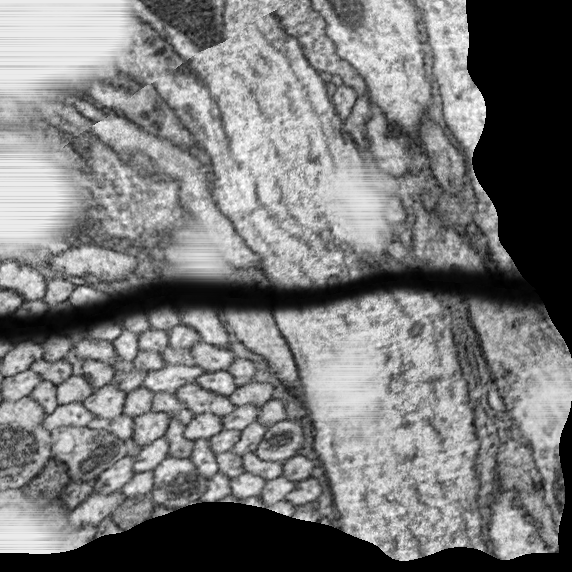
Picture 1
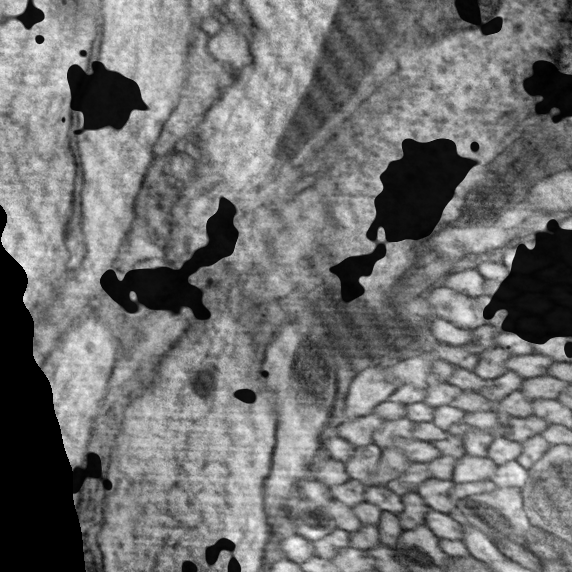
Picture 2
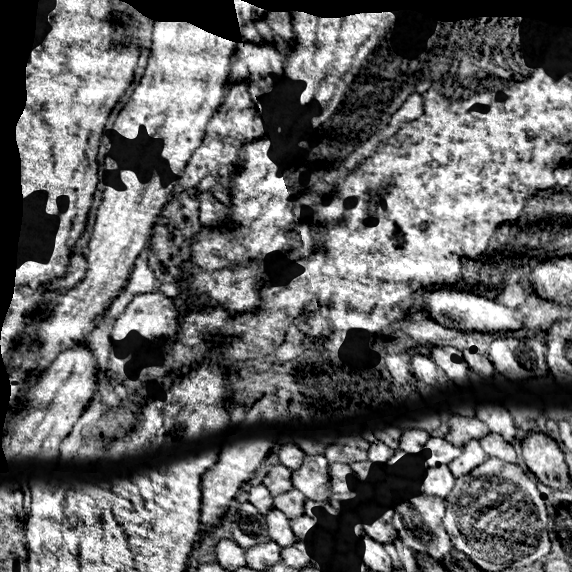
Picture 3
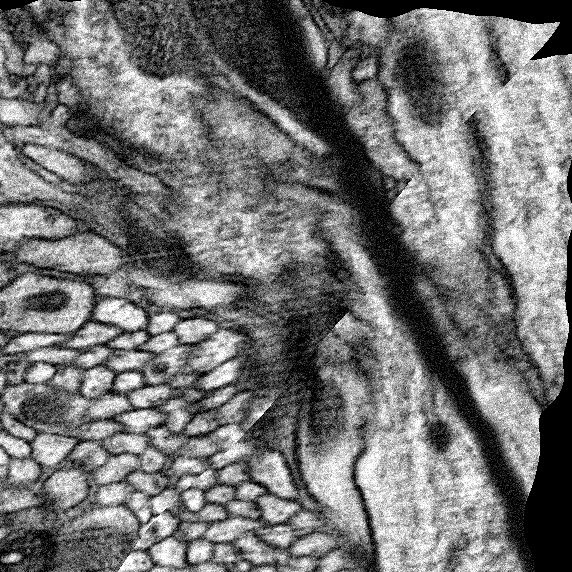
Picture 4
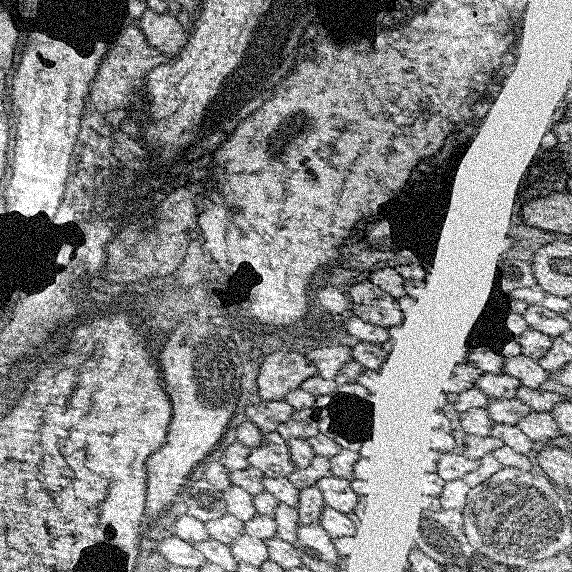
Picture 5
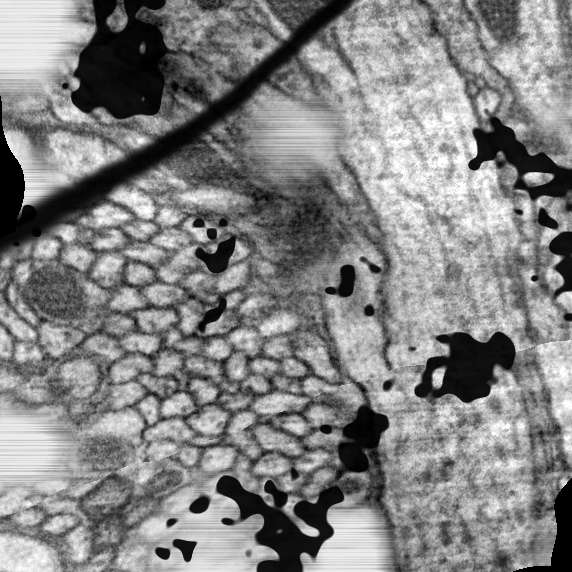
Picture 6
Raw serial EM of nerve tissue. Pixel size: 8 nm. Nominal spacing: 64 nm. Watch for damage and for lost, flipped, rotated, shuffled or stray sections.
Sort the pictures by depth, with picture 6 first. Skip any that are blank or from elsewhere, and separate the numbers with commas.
6, 1, 4, 2, 3, 5

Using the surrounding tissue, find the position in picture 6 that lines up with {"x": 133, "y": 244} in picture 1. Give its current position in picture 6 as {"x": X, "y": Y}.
{"x": 252, "y": 183}

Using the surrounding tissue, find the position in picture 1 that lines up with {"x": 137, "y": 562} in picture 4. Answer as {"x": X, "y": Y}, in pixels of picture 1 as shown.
{"x": 71, "y": 416}

